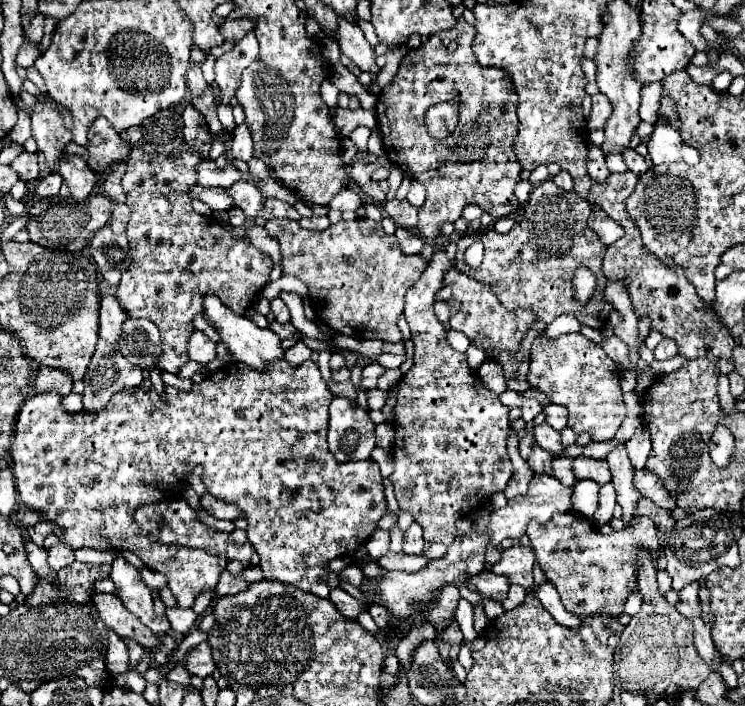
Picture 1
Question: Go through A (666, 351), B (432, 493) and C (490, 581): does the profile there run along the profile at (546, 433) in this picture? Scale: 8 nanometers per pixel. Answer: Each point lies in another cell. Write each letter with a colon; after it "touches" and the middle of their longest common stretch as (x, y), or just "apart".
A: apart
B: apart
C: apart

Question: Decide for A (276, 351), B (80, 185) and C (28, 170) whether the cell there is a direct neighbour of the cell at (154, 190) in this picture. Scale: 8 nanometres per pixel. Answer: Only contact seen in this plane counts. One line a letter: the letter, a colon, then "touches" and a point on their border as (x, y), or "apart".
A: touches (221, 302)
B: apart
C: apart

